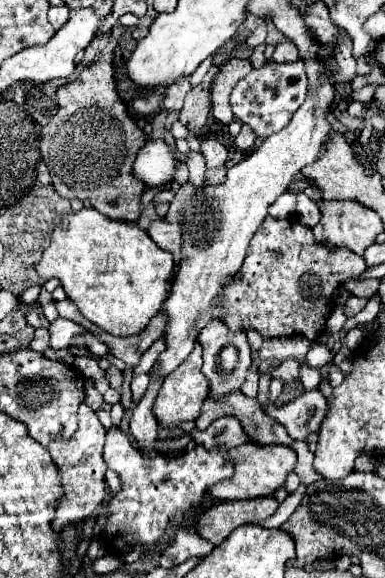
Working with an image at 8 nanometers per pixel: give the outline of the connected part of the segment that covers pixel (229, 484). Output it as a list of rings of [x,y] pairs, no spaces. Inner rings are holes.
[[[247,441],[233,449],[233,461],[237,463],[237,475],[233,475],[233,479],[227,479],[225,483],[217,483],[217,487],[209,491],[219,501],[273,495],[277,489],[285,487],[287,475],[295,469],[297,453],[287,445],[259,445]]]

